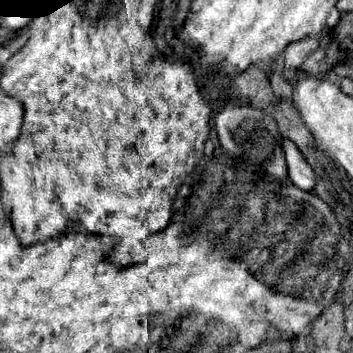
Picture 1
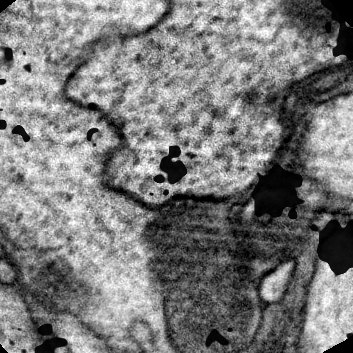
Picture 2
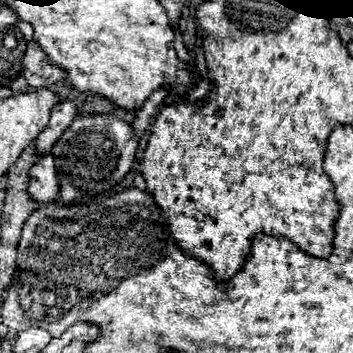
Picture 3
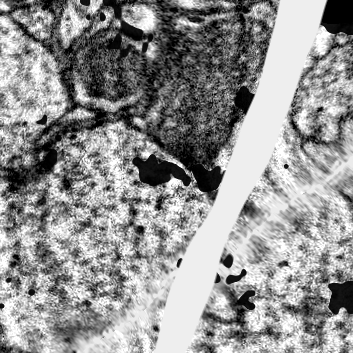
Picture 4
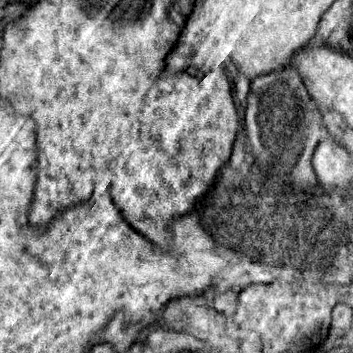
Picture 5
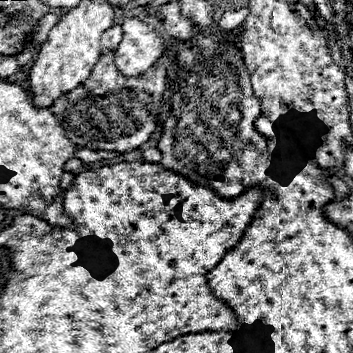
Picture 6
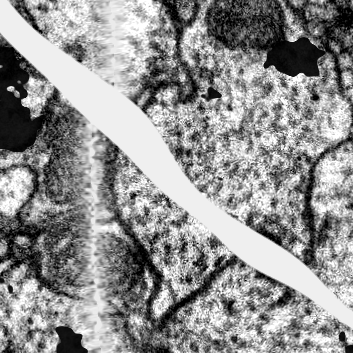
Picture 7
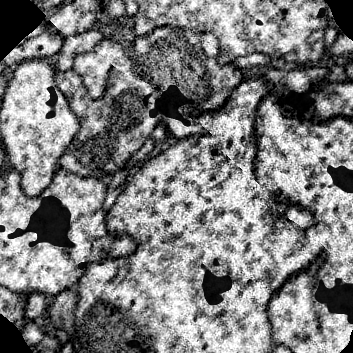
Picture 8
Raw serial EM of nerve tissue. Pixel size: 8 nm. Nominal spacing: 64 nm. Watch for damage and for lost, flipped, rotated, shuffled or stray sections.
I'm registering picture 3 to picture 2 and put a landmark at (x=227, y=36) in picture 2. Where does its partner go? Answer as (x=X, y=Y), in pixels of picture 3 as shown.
(x=279, y=94)

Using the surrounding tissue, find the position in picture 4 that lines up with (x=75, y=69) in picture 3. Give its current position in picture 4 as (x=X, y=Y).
(x=38, y=56)

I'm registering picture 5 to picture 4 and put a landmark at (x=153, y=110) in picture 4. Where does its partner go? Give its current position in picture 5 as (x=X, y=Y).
(x=249, y=164)

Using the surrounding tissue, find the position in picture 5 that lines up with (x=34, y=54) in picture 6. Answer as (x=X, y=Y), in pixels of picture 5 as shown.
(x=346, y=49)

